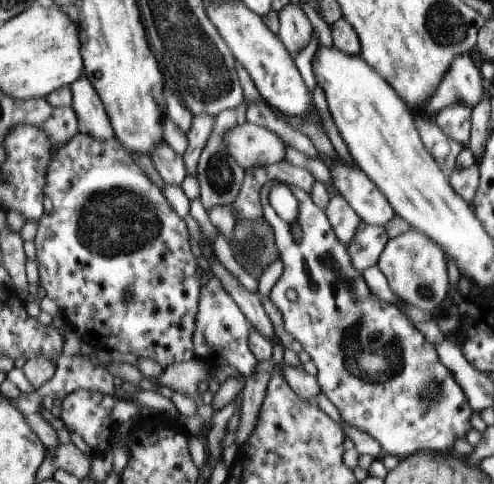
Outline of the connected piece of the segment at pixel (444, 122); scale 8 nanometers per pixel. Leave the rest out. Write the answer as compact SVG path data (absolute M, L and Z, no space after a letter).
M456 103L450 105L437 115L437 124L442 128L442 131L462 143L468 148L471 141L471 131L473 128L473 108L464 105L464 103Z

